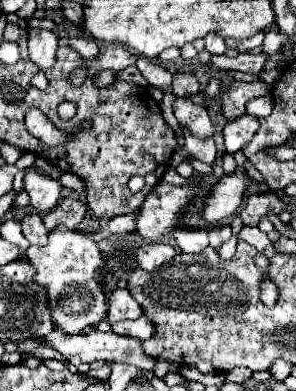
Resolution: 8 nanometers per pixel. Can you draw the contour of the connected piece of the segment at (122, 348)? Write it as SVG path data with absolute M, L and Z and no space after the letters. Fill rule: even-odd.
M54 330L52 334L46 336L46 344L52 346L54 350L58 350L76 368L80 366L80 362L92 364L96 360L104 360L108 364L124 362L124 364L134 364L138 368L146 368L146 370L154 368L152 366L152 356L144 354L144 350L142 350L142 340L130 336L120 336L120 334L114 334L114 332L92 332L88 336L66 336L60 330Z

